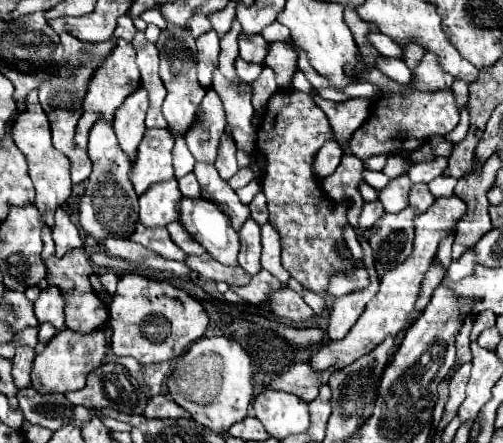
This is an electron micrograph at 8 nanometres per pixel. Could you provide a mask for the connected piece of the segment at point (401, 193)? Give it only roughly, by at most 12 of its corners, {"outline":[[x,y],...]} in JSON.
{"outline":[[391,180],[377,194],[385,212],[407,206],[411,180]]}

